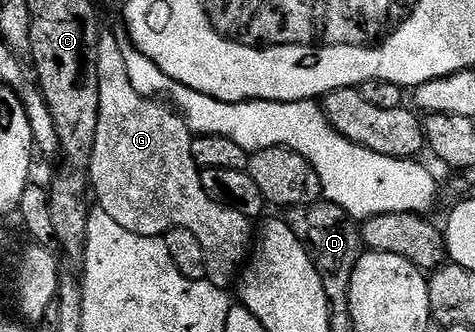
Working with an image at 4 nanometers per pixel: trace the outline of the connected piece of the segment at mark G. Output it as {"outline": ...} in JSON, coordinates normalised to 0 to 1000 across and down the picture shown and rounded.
{"outline":[[[225,96],[211,99],[204,133],[204,253],[208,346],[187,560],[194,575],[200,569],[206,630],[229,639],[255,687],[272,687],[288,711],[331,717],[371,687],[406,699],[423,723],[423,747],[432,747],[434,846],[484,864],[484,849],[488,858],[505,834],[533,750],[531,660],[432,590],[423,515],[406,482],[406,407],[394,367],[349,304],[297,289],[272,253],[251,114]]]}

